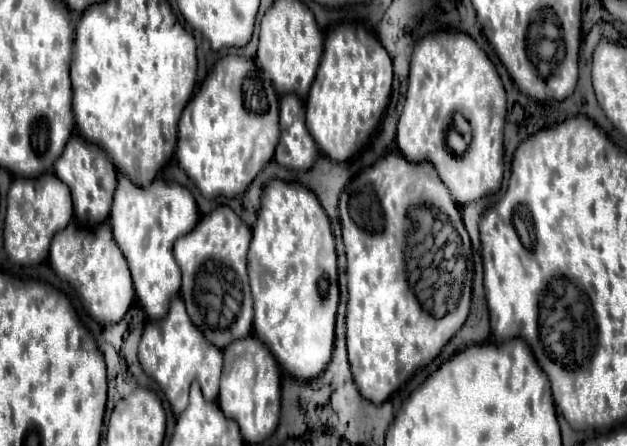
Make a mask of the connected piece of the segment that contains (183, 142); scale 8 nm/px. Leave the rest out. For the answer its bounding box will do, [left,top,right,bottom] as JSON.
[176,55,280,197]

